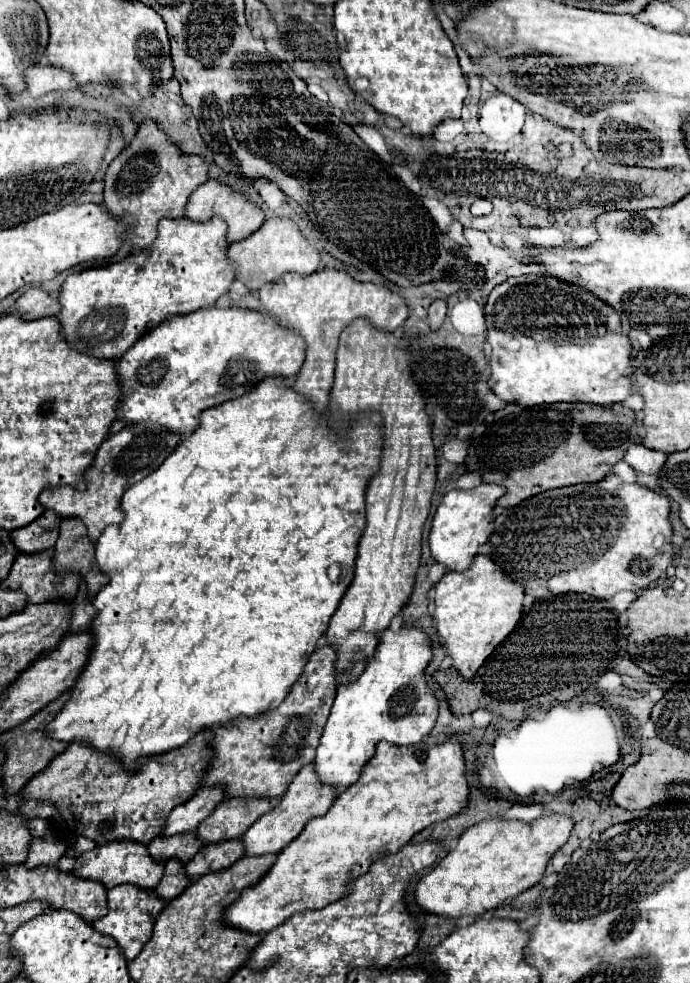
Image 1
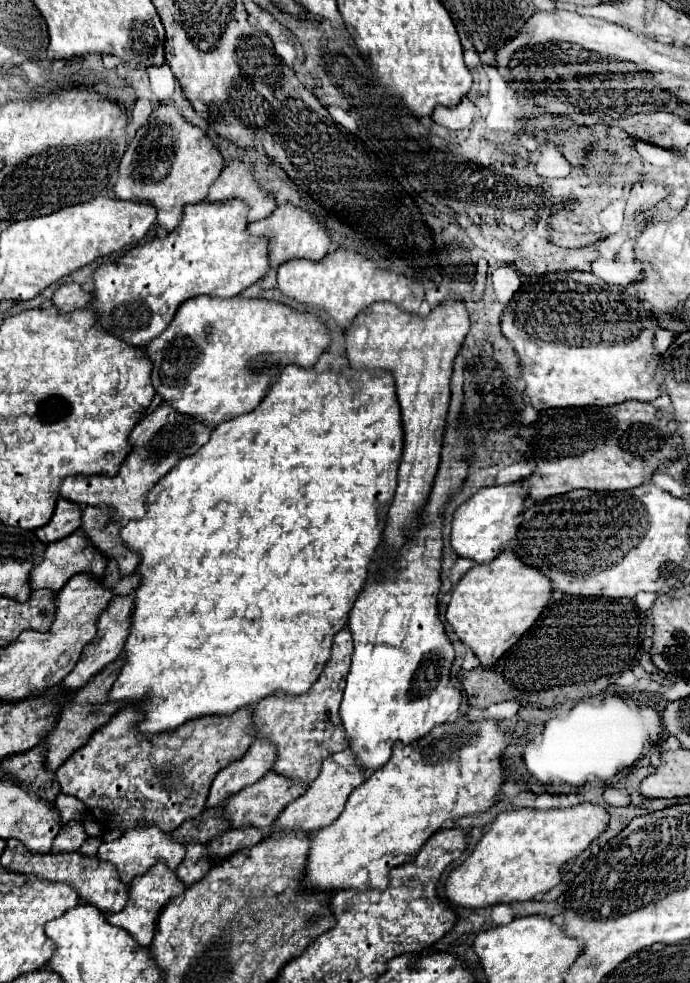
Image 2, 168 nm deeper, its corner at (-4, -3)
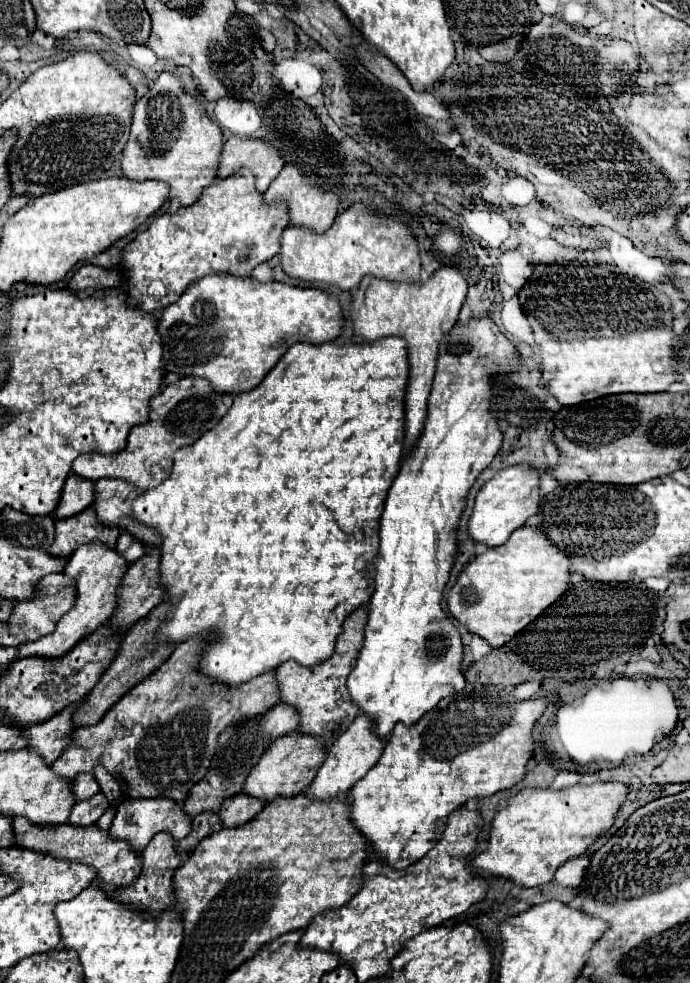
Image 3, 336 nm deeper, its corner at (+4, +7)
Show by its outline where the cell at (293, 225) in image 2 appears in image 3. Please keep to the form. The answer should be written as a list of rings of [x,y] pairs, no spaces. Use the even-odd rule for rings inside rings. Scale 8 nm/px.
[[[285,164],[283,170],[279,172],[279,176],[271,182],[269,190],[265,192],[265,200],[273,202],[273,200],[287,200],[289,204],[289,214],[291,214],[291,226],[307,226],[315,232],[325,232],[337,212],[339,212],[339,196],[331,190],[323,190],[313,182],[307,182],[303,178],[303,170],[297,164]]]

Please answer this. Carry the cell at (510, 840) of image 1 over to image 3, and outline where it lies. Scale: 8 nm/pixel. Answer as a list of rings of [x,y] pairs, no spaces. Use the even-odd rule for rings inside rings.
[[[621,782],[575,784],[565,790],[525,788],[509,798],[507,808],[497,812],[489,846],[473,860],[473,868],[483,874],[511,878],[527,888],[549,884],[561,864],[585,854],[589,842],[613,826],[627,794],[629,786]]]

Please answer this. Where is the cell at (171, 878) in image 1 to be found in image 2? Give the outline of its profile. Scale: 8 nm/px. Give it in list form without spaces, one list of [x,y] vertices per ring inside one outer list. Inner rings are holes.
[[[199,842],[187,844],[187,854],[175,872],[177,878],[183,880],[185,886],[197,884],[197,880],[201,880],[207,874],[207,870],[211,868],[211,862],[207,858],[209,856],[207,856],[205,844],[199,844]]]

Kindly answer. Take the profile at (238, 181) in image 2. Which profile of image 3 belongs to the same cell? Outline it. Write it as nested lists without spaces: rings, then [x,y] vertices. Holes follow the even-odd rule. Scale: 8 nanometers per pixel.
[[[231,136],[225,142],[223,158],[219,164],[219,178],[229,178],[241,168],[247,168],[255,174],[257,190],[265,192],[271,184],[271,180],[279,174],[283,168],[283,156],[275,146],[271,146],[267,140],[261,138],[241,138]]]

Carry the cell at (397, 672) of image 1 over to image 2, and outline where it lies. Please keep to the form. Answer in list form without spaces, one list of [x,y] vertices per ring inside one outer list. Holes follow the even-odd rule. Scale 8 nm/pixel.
[[[453,424],[445,436],[453,448],[443,448],[441,466],[435,476],[435,484],[429,496],[425,510],[421,512],[421,528],[413,536],[411,542],[401,550],[401,558],[387,570],[379,580],[369,580],[363,592],[359,594],[351,614],[349,614],[349,630],[353,634],[353,656],[351,668],[347,674],[347,686],[343,692],[343,702],[339,708],[339,716],[343,722],[345,736],[349,740],[349,750],[355,756],[355,764],[365,772],[373,774],[379,770],[391,756],[393,742],[401,740],[403,744],[411,744],[425,734],[429,734],[435,726],[451,720],[457,714],[461,692],[449,682],[449,668],[455,658],[455,650],[445,634],[445,628],[437,614],[437,594],[439,594],[439,558],[441,558],[441,514],[447,498],[461,488],[463,478],[467,476],[467,462],[463,462],[465,434],[461,424]]]

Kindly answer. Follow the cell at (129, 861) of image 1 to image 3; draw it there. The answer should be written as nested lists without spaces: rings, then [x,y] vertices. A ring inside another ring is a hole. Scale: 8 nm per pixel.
[[[129,798],[117,808],[117,816],[109,834],[119,840],[127,840],[135,852],[141,852],[149,844],[149,840],[161,830],[169,830],[179,842],[191,830],[191,816],[187,816],[183,812],[183,806],[179,802],[173,802],[171,798]]]

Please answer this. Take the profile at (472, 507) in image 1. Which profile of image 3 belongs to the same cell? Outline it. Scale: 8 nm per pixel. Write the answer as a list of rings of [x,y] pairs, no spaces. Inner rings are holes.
[[[515,464],[499,470],[477,494],[473,516],[469,520],[469,534],[477,542],[487,546],[501,546],[507,542],[513,530],[523,526],[529,516],[537,514],[541,508],[539,496],[539,472],[533,464]]]

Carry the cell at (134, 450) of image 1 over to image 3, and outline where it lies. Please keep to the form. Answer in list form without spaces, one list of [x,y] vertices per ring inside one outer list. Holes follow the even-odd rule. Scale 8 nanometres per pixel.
[[[181,378],[173,384],[169,384],[159,396],[153,398],[149,422],[139,424],[129,432],[129,444],[123,452],[117,452],[117,454],[111,454],[111,456],[83,454],[73,462],[73,472],[79,474],[81,478],[87,478],[87,480],[93,480],[93,482],[101,480],[101,478],[123,478],[129,484],[135,484],[141,492],[149,490],[149,488],[161,484],[171,474],[173,452],[179,450],[181,446],[193,444],[197,438],[201,438],[201,434],[205,434],[213,426],[217,426],[217,422],[229,412],[231,404],[233,404],[233,396],[231,394],[213,394],[213,390],[209,390],[209,382],[205,382],[205,378]]]

